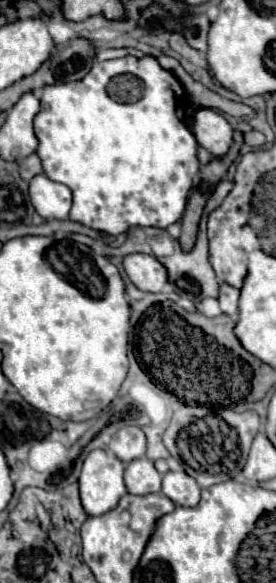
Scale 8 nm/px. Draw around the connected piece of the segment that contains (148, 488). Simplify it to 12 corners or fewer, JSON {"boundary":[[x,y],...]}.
{"boundary":[[147,458],[125,468],[129,494],[161,492],[161,474]]}

